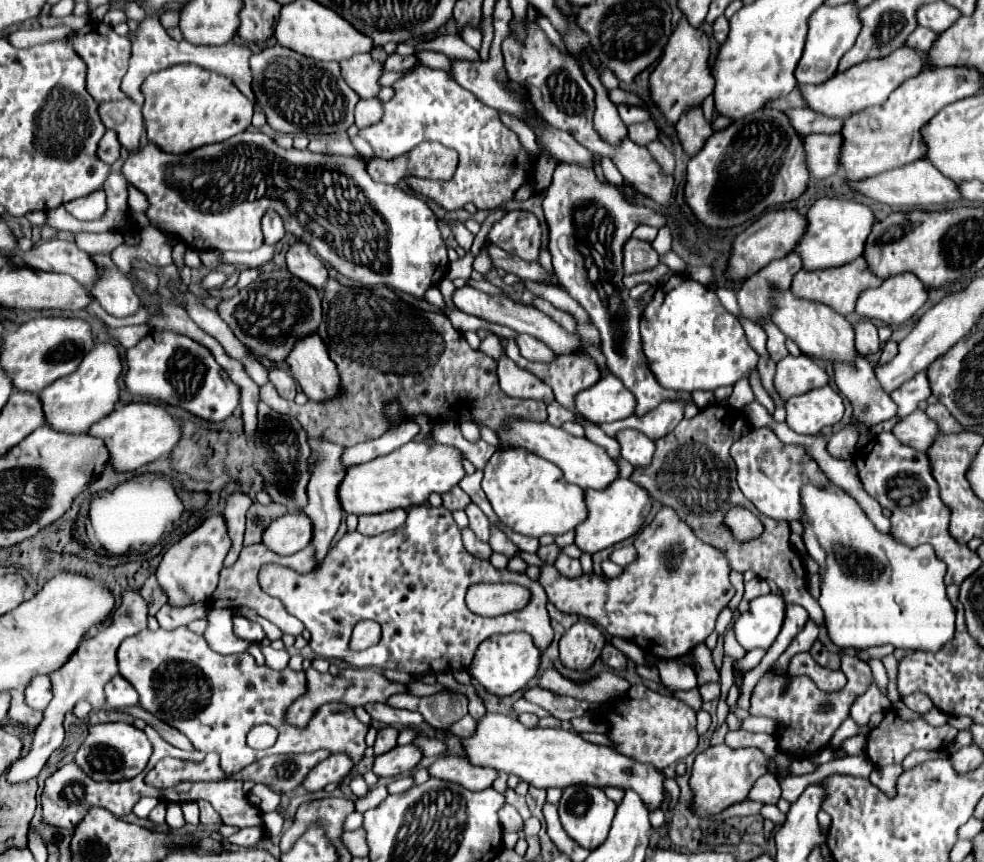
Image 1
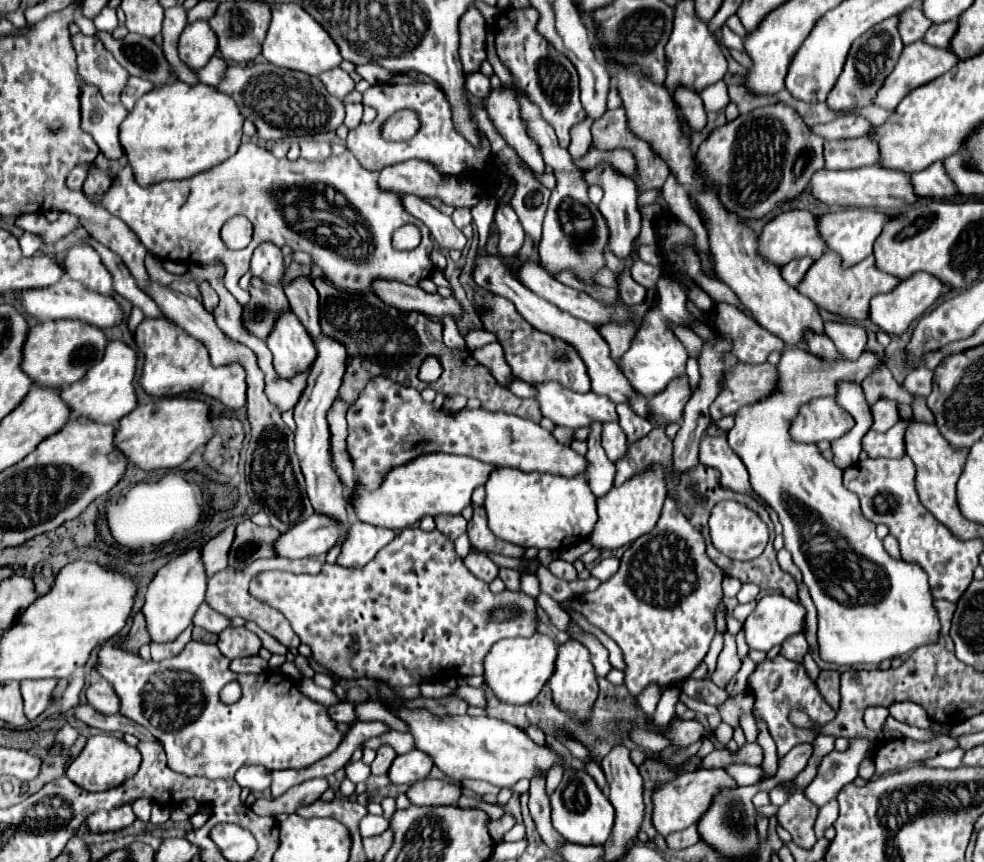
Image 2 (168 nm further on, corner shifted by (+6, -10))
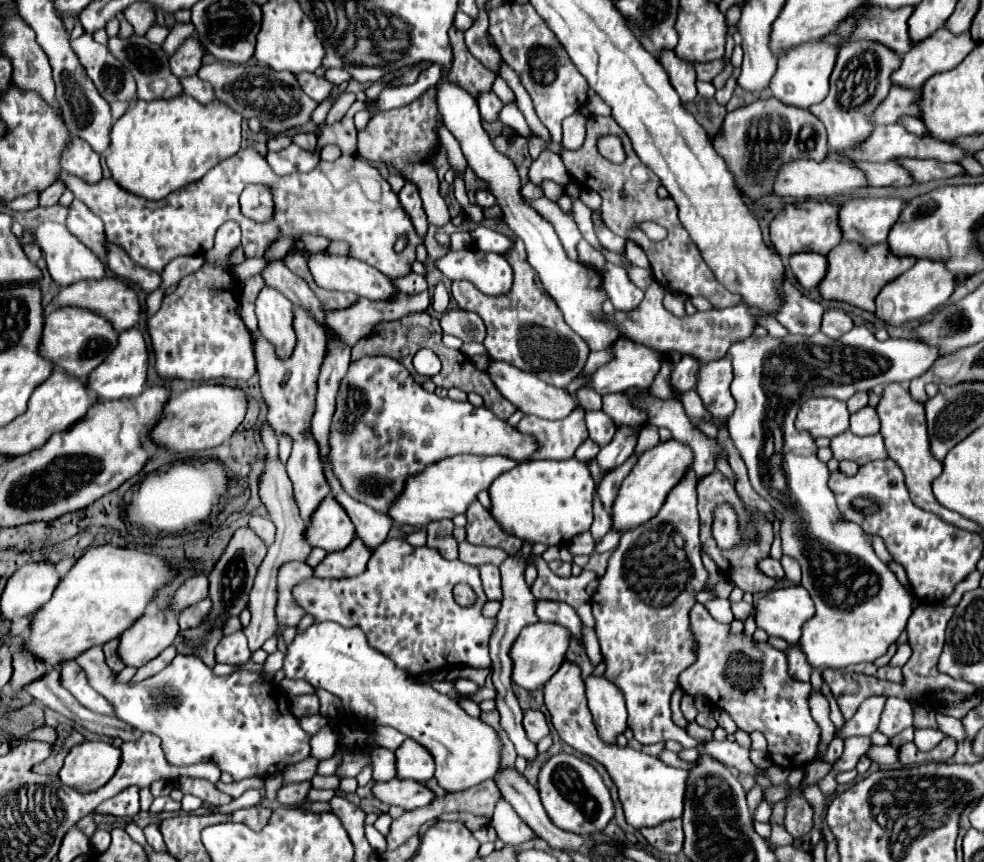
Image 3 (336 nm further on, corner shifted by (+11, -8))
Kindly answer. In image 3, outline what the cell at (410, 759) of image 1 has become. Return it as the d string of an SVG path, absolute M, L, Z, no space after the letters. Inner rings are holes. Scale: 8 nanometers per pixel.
M406 739L396 749L396 759L400 779L414 779L424 783L434 777L434 757L426 747L418 745L414 739Z

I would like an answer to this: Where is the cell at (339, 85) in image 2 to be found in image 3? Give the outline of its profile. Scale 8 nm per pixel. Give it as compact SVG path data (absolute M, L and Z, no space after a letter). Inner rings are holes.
M296 73L296 79L298 79L298 85L302 87L302 91L318 103L324 101L332 91L332 85L328 85L328 81L324 81L324 77L316 77L314 73Z

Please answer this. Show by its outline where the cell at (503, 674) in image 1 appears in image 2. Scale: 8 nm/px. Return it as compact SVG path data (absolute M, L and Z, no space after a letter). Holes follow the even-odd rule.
M535 633L529 639L523 639L523 637L501 639L491 647L491 651L483 659L485 685L503 703L509 703L509 705L531 703L543 689L545 681L551 677L555 667L555 657L557 657L557 645L547 635Z

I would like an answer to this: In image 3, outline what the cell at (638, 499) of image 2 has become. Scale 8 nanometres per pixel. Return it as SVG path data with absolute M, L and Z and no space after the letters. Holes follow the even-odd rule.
M668 439L664 443L658 443L650 451L646 451L636 461L636 465L632 467L628 477L624 479L620 493L614 501L614 507L612 507L614 529L628 531L628 529L634 529L634 527L650 521L660 511L660 507L664 505L668 493L682 481L686 471L692 467L692 461L694 461L692 449L688 445L676 441L676 439Z

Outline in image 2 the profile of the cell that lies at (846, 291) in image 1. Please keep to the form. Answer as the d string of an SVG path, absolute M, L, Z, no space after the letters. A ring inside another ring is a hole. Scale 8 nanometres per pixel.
M825 253L821 259L817 259L811 265L811 269L803 277L803 281L797 285L797 291L801 295L809 297L819 309L835 313L835 315L839 315L843 319L863 321L863 319L867 319L869 299L879 295L879 293L891 291L897 283L899 283L899 279L895 279L893 275L887 275L887 273L883 273L883 271L879 271L875 267L875 257L873 255L867 257L865 261L849 267L849 269L843 269L837 255Z

